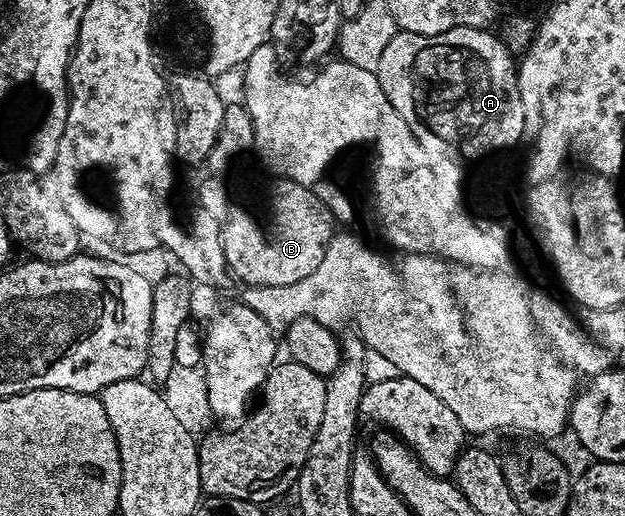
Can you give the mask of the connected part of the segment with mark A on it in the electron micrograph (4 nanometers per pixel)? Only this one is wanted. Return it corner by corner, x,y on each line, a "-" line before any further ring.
456,27
438,35
398,30
383,50
376,72
383,93
387,93
387,101
395,105
418,141
440,158
450,161
481,159
496,151
509,151
521,138
526,138
523,101
519,97
517,80
518,64
504,38
497,36
496,39
493,33
484,27

